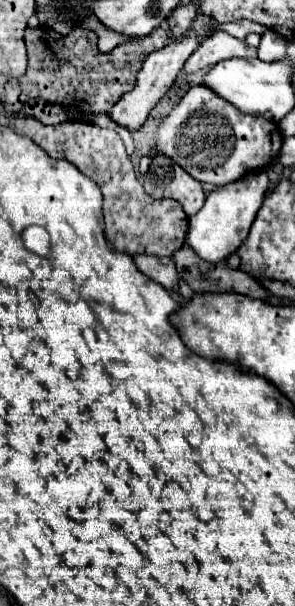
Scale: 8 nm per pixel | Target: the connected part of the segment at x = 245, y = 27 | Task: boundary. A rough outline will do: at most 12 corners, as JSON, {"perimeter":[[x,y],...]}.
{"perimeter":[[247,19],[225,23],[219,29],[233,37],[262,35],[267,27]]}

